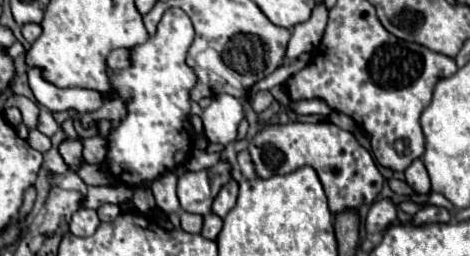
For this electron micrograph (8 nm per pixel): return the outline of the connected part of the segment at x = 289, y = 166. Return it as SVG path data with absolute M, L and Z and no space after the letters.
M331 122L267 124L249 142L249 152L259 178L289 174L301 166L313 166L325 188L329 210L333 214L347 208L359 208L361 204L371 204L383 186L383 176L377 170L371 154L355 140L351 132L345 132Z

